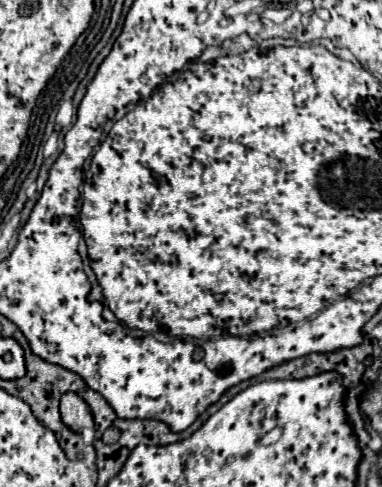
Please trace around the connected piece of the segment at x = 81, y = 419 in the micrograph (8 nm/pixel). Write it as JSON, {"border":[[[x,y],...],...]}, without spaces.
{"border":[[[66,392],[60,398],[60,414],[68,428],[80,432],[84,426],[94,426],[94,418],[84,400],[80,400],[74,392]]]}

